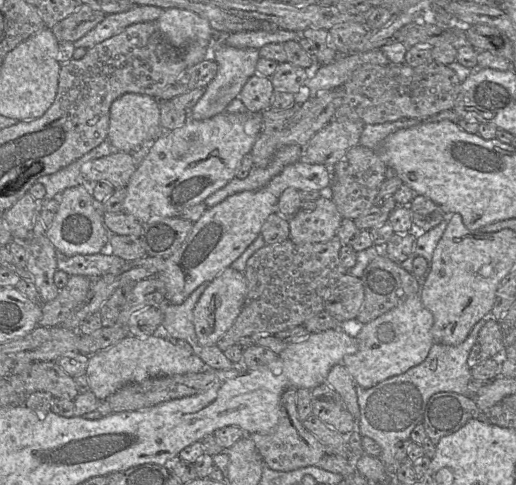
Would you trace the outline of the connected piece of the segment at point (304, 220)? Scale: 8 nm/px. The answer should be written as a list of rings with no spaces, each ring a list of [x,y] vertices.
[[[322,193],[313,211],[299,210],[289,218],[289,240],[297,245],[323,243],[337,236],[343,219],[333,199]]]

